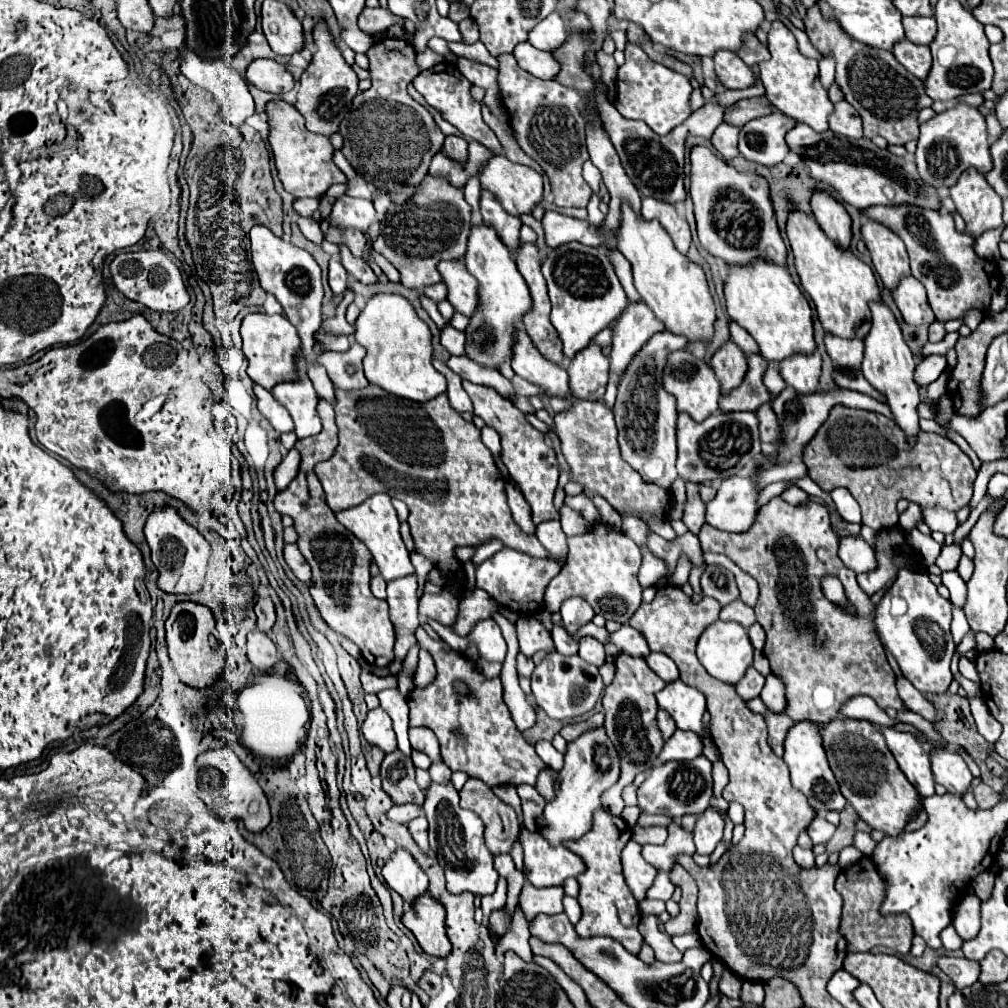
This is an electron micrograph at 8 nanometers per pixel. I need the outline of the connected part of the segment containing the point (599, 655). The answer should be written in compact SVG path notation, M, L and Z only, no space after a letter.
M581 637L579 639L579 657L591 665L601 667L605 663L603 645L595 637Z

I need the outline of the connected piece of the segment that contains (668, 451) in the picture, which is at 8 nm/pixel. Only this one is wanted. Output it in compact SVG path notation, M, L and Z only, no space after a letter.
M669 331L655 333L631 359L621 381L617 385L617 401L615 401L615 423L619 429L619 447L621 455L631 467L635 467L641 477L649 483L657 483L665 489L677 479L675 471L675 399L671 393L663 389L663 369L667 365L667 357L683 349L687 343L677 335L669 335Z

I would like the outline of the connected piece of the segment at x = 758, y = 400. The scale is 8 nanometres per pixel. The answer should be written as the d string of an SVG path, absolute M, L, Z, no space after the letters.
M751 353L747 355L747 365L749 369L747 369L747 375L741 387L721 397L719 401L721 411L755 411L761 403L771 401L769 391L763 387L763 375L767 369L767 361L761 355Z

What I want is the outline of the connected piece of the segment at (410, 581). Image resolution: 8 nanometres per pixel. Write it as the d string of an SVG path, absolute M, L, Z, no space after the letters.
M416 573L387 583L387 602L391 621L397 631L395 661L403 661L409 649L415 645L413 631L419 625Z

